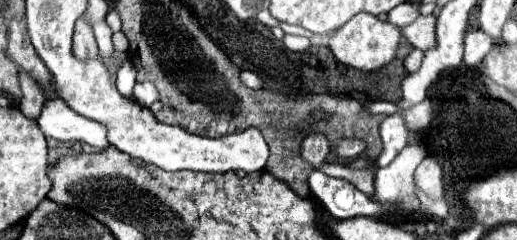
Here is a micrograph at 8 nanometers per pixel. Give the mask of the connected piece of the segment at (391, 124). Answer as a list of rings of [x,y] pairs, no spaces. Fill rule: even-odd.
[[[395,112],[393,116],[387,116],[381,122],[381,140],[383,140],[383,152],[377,158],[379,166],[387,166],[409,142],[409,128],[405,124],[405,118],[401,112]]]

